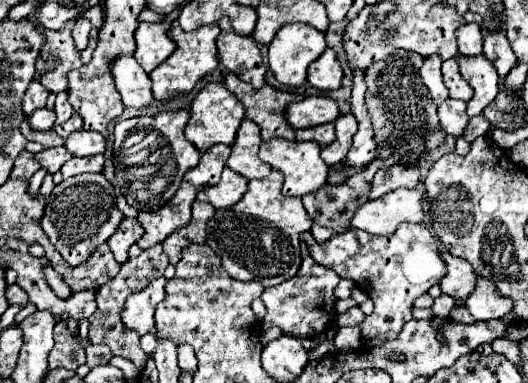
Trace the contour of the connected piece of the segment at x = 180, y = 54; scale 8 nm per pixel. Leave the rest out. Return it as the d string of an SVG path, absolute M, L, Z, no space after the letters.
M178 21L172 23L170 37L176 43L176 51L162 65L158 65L150 73L152 93L154 93L154 99L158 103L168 103L174 97L188 95L204 75L208 75L210 71L214 71L218 67L218 53L216 53L216 37L218 37L218 33L220 33L218 25L206 25L206 27L200 27L200 29L192 31L192 33L184 33L180 29Z

